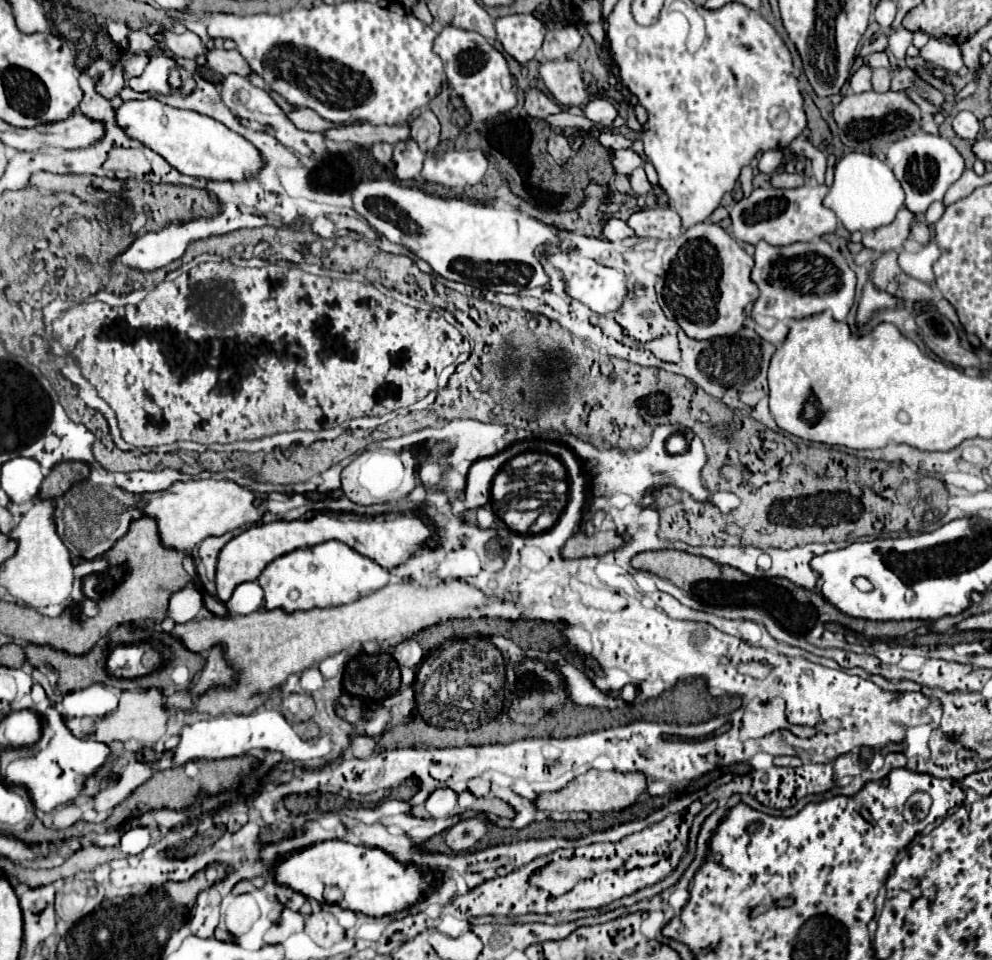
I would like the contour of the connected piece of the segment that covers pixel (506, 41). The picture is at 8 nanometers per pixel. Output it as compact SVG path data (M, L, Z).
M523 13L523 15L497 17L495 31L503 49L509 55L513 55L519 63L527 63L541 49L547 29L539 17Z

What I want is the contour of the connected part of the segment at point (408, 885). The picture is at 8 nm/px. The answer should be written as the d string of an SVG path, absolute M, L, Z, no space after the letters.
M323 841L283 859L275 867L275 879L319 903L325 901L323 889L327 885L337 885L345 893L343 909L351 909L369 917L383 917L419 903L435 889L435 883L443 879L443 873L437 869L421 869L415 863L397 861L393 855L377 847L367 849L345 841Z

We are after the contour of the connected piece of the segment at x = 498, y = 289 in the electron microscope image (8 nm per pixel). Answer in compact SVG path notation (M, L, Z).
M369 179L361 181L351 189L353 209L367 219L367 223L395 245L403 245L413 251L419 259L427 261L443 279L459 281L477 289L491 289L493 293L517 293L521 289L533 289L547 285L547 275L535 257L539 245L557 245L559 239L553 227L525 215L523 211L495 209L483 203L471 203L463 199L443 199L429 195L421 189L407 189L389 179Z

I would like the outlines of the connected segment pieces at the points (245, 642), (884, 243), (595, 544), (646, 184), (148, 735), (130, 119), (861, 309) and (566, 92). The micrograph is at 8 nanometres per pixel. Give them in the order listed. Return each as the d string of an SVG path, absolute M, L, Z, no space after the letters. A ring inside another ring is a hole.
M459 579L439 583L437 587L421 587L415 583L401 581L401 583L389 583L371 595L365 595L353 603L339 605L339 607L325 607L325 609L315 607L309 611L293 611L293 613L285 613L283 609L273 609L273 611L255 611L245 617L227 615L227 617L213 617L213 619L195 619L185 625L177 625L172 634L181 639L187 645L187 649L191 649L195 653L201 653L203 649L211 649L213 645L221 643L225 647L225 657L233 659L233 663L237 663L237 667L241 667L241 683L237 683L237 687L233 687L233 691L209 691L209 695L205 695L205 699L195 699L197 711L209 713L209 715L249 713L249 711L257 711L257 707L263 703L267 693L273 687L281 687L289 675L305 671L305 669L313 667L317 661L323 661L325 657L335 655L357 641L387 641L393 637L397 637L397 641L407 641L407 639L413 639L419 631L433 627L441 621L465 617L465 613L469 609L485 607L487 601L489 599L481 589L477 589L465 581L459 581Z
M905 207L897 213L895 221L885 225L885 227L879 227L875 231L867 231L863 233L863 247L871 249L871 251L879 251L879 253L885 253L885 251L891 251L891 249L899 249L907 235L909 235L909 227L911 227L911 221L913 221L913 213L911 211L905 211Z
M611 529L611 531L597 531L593 535L577 533L569 543L565 543L563 555L567 559L577 559L577 557L589 557L589 555L605 555L609 551L615 551L617 547L623 545L623 537Z
M641 166L630 174L629 182L637 195L646 195L653 189L653 185L648 181L645 170Z
M147 689L147 691L137 691L137 693L129 693L123 691L121 701L119 701L119 709L111 715L107 715L107 719L103 719L97 725L97 741L131 741L135 739L137 743L141 743L145 749L151 749L165 733L167 729L167 719L169 719L171 711L163 709L163 695L159 689Z
M155 97L123 101L115 107L115 121L127 137L141 141L185 175L215 181L241 181L249 173L257 173L263 165L259 151L223 123L195 111L175 109Z
M869 279L863 287L863 295L861 295L861 301L857 307L857 325L865 325L873 317L873 313L887 309L887 307L895 307L897 303L899 303L899 299L895 295L877 289Z
M565 59L565 61L543 61L539 65L539 75L545 81L545 87L557 95L561 103L567 103L569 107L573 105L583 105L587 101L587 91L581 79L579 63Z

